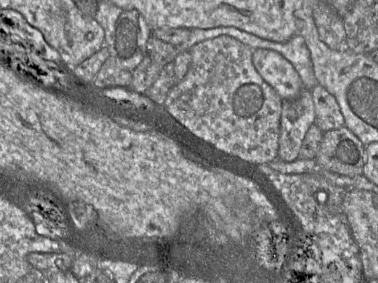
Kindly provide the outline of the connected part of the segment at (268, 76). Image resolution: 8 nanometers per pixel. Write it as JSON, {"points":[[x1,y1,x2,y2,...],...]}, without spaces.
{"points":[[254,49,252,62,260,76,282,100,297,98,304,88,293,65,278,52,269,49]]}

